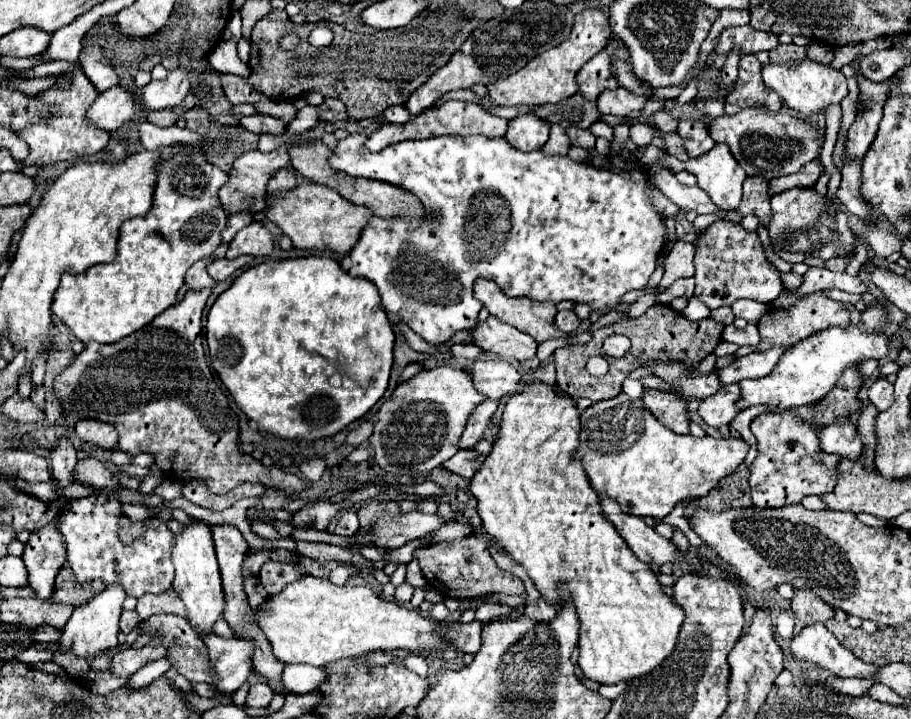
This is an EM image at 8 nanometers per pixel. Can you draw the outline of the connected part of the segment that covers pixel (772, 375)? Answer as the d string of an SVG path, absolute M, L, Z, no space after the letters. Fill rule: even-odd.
M881 300L875 308L867 308L861 314L861 322L861 326L849 324L849 328L827 328L819 334L813 334L787 350L767 376L757 380L741 380L741 398L737 402L737 408L745 410L765 404L777 410L791 410L803 404L815 404L815 400L821 400L821 396L825 396L833 388L833 384L849 364L859 364L869 358L883 360L889 352L889 346L887 338L883 334L877 334L877 328L887 326L889 320L885 320Z

